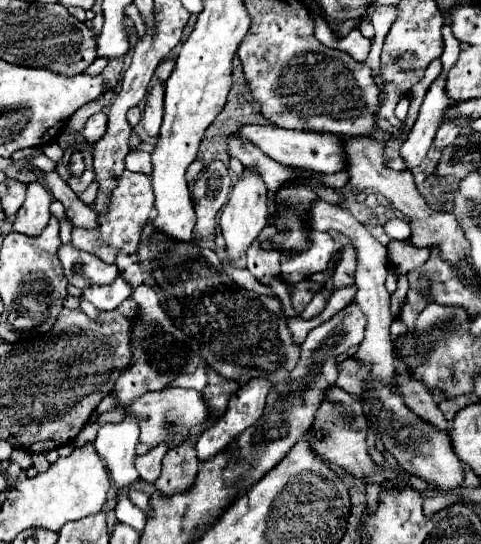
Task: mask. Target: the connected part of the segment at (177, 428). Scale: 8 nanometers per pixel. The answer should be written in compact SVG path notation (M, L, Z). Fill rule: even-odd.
M166 389L166 391L150 391L140 395L132 405L124 407L126 415L136 415L140 423L140 441L148 447L156 447L160 443L168 443L170 449L178 447L188 439L190 429L208 419L208 403L202 393L194 389Z

